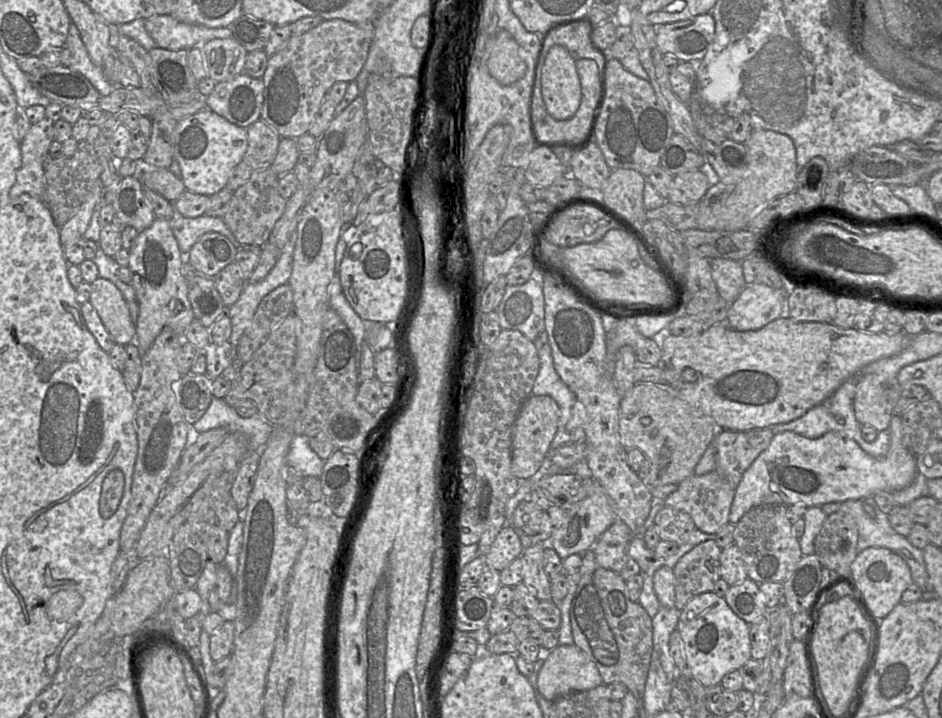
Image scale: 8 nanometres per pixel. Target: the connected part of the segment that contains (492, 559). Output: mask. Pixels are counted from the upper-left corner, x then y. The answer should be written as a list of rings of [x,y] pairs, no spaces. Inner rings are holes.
[[[506,525],[496,536],[489,551],[482,555],[482,559],[487,569],[500,572],[520,557],[523,551],[524,547],[515,528]]]

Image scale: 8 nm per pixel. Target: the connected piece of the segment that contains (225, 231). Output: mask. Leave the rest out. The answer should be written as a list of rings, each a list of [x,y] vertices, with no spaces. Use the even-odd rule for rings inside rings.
[[[176,211],[174,217],[168,220],[168,223],[181,253],[189,253],[195,242],[208,232],[218,232],[226,236],[236,246],[240,244],[236,241],[234,234],[228,228],[223,218],[211,217],[206,214],[196,218],[187,218]]]

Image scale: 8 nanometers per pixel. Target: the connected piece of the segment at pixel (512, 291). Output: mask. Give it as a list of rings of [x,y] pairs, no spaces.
[[[529,279],[522,285],[508,286],[496,309],[502,330],[517,330],[534,341],[545,331],[545,302],[542,284]]]

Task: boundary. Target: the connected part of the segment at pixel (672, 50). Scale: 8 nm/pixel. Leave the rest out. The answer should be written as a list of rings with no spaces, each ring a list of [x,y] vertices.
[[[710,13],[702,14],[656,26],[655,35],[663,55],[671,55],[682,63],[699,63],[713,45],[715,20]]]

